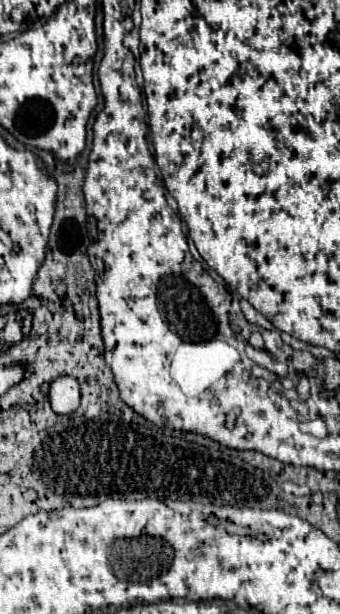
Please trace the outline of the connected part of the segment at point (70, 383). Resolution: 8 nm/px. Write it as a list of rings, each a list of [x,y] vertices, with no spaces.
[[[60,376],[58,380],[52,382],[50,386],[50,404],[56,414],[70,414],[80,406],[80,386],[76,378],[70,376]]]

